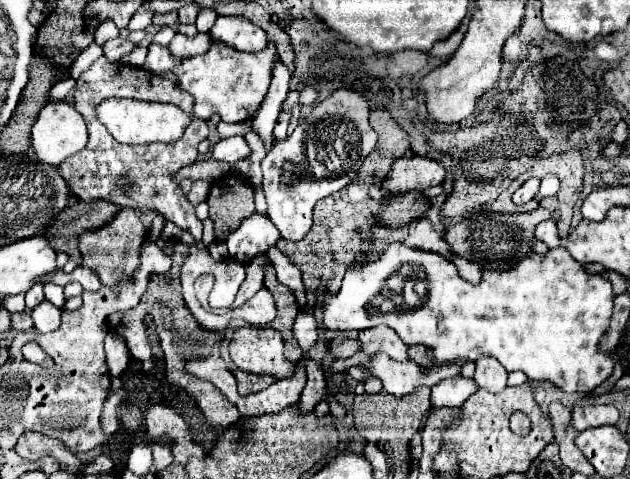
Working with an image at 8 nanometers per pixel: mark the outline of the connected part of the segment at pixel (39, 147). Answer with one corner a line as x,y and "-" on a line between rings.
68,102
46,104
42,108
36,124
32,126
32,148
42,162
52,164
52,166
58,166
68,156
80,152
86,146
86,140
88,140
88,130
86,130
84,118

